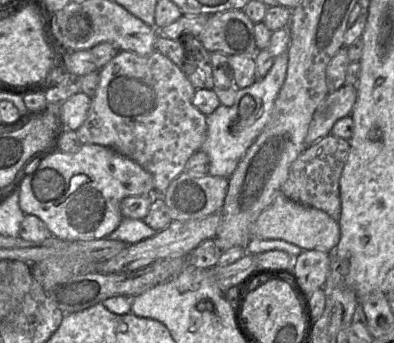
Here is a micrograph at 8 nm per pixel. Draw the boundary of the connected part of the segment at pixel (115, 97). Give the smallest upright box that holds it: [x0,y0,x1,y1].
[76,51,207,196]

